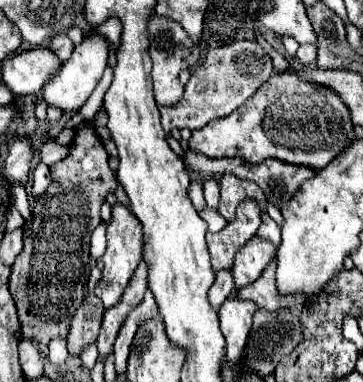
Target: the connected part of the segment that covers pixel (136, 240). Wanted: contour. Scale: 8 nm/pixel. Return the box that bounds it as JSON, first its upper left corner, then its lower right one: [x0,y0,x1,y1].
[96,204,144,310]

